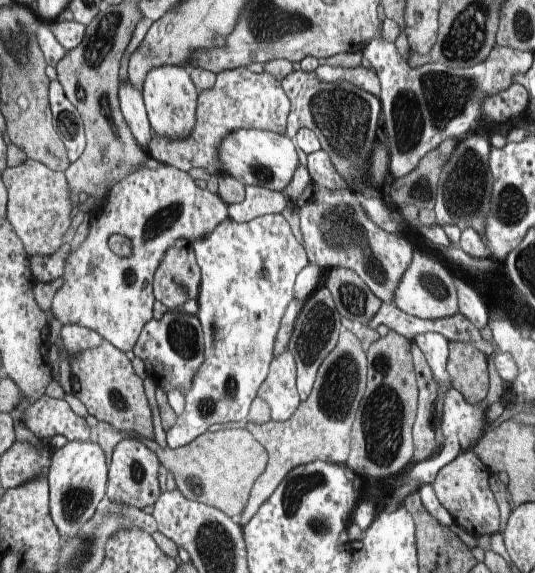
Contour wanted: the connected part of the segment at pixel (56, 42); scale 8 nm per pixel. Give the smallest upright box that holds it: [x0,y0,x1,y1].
[36,21,86,67]

